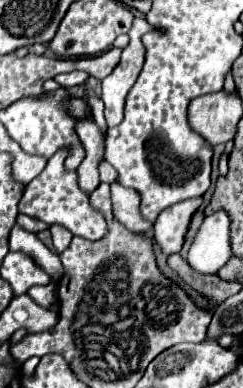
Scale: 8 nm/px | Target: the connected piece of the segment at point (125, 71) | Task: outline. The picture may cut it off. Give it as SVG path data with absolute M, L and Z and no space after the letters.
M134 18L134 24L128 32L130 44L122 50L120 64L112 70L110 76L102 80L102 100L106 104L106 124L108 128L118 126L124 120L124 102L134 86L142 64L144 64L144 44L140 42L142 34L150 30L150 24L146 24L144 18Z

